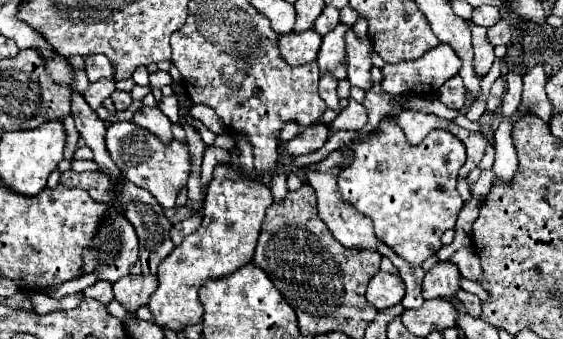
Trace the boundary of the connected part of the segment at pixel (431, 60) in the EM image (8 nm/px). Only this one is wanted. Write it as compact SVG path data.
M438 44L436 48L424 52L424 56L416 58L416 60L404 60L404 62L396 62L396 64L386 64L382 68L382 88L388 94L414 94L414 96L422 96L422 98L434 98L438 88L452 76L456 76L460 70L460 58L456 56L456 52L452 52L450 44Z

